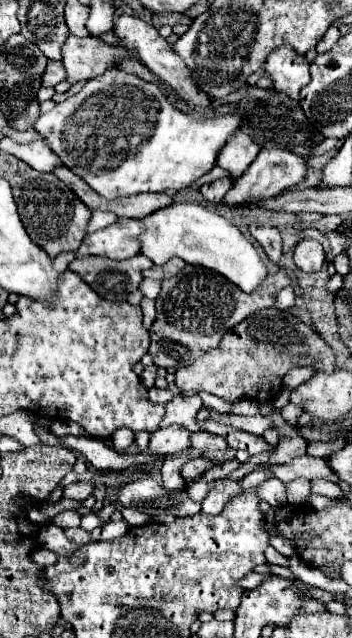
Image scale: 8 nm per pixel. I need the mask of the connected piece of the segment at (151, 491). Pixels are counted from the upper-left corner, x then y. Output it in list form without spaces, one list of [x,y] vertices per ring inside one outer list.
[[[145,477],[131,481],[117,489],[117,501],[123,507],[137,509],[147,515],[175,515],[175,517],[193,517],[201,511],[201,505],[191,501],[187,491],[165,491],[155,479]]]

